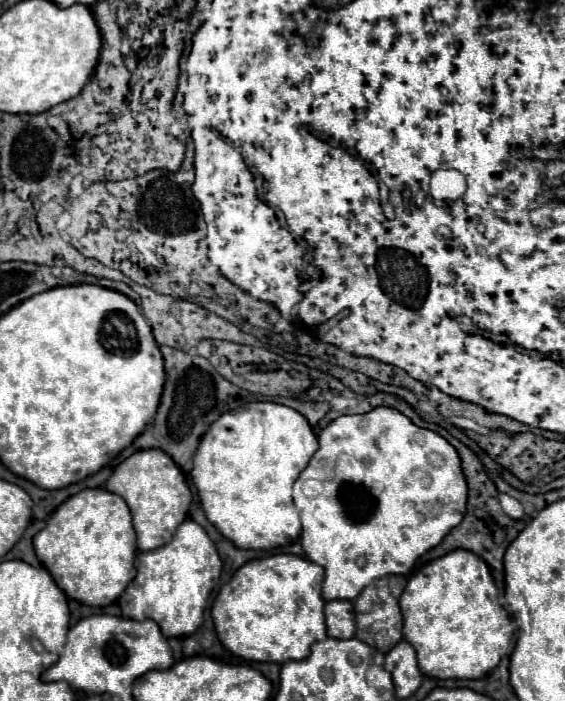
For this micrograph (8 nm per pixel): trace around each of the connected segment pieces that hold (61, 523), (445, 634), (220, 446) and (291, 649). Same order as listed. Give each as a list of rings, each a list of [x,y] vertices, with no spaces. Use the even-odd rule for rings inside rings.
[[[87,488],[75,496],[69,496],[47,520],[47,526],[35,534],[33,538],[35,554],[41,564],[51,572],[57,586],[73,600],[87,606],[109,606],[119,594],[127,588],[127,584],[135,578],[137,570],[133,566],[135,560],[135,530],[131,524],[131,512],[123,498],[105,490],[105,488]]]
[[[453,550],[415,572],[401,598],[403,638],[415,646],[419,670],[431,678],[475,680],[491,672],[507,652],[515,624],[499,604],[487,564],[469,550]]]
[[[249,402],[241,408],[223,412],[203,434],[191,470],[207,520],[237,548],[269,550],[295,542],[301,532],[301,520],[291,498],[291,488],[317,448],[319,444],[309,422],[297,410],[283,404]]]
[[[273,554],[245,562],[221,588],[211,606],[217,638],[243,660],[303,660],[313,642],[327,638],[323,616],[323,568],[295,554]]]

